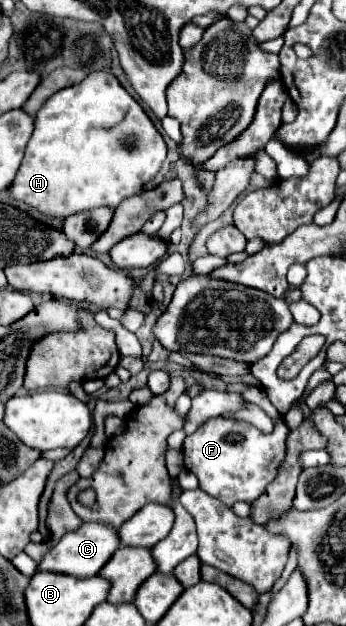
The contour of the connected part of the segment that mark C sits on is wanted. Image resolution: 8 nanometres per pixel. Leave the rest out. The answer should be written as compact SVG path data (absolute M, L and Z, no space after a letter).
M82 523L80 529L66 533L58 545L54 545L38 563L38 571L52 571L52 573L64 573L72 577L92 577L96 575L102 565L114 555L114 551L120 547L120 539L114 527L102 525L102 523Z

